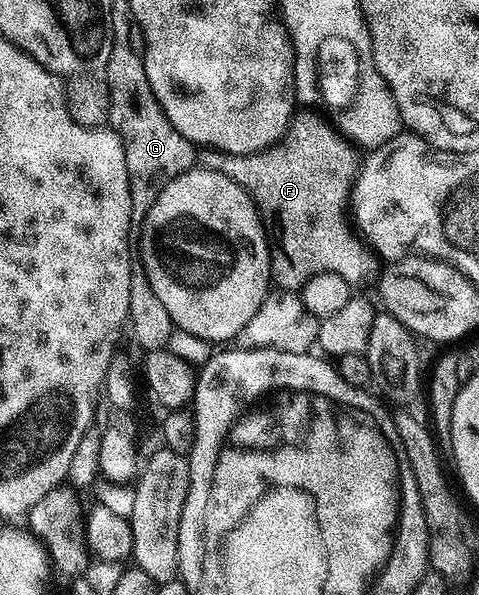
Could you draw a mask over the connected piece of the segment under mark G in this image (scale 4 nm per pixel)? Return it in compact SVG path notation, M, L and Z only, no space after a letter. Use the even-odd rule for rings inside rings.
M125 30L113 33L113 50L109 50L105 79L111 95L109 124L123 139L125 166L129 174L131 218L132 221L142 222L153 202L157 202L157 194L161 194L173 178L196 167L197 148L176 130L169 118L165 118L165 110L161 110L147 81L142 55L129 46L129 36Z

